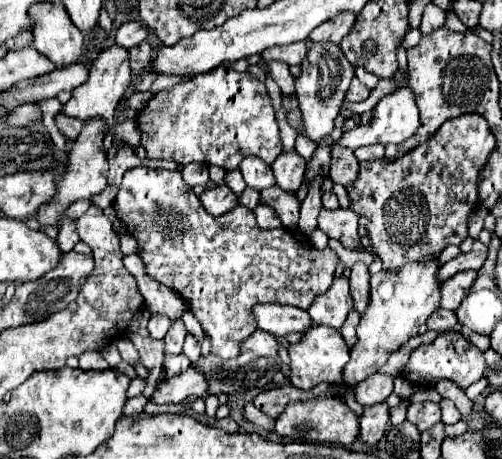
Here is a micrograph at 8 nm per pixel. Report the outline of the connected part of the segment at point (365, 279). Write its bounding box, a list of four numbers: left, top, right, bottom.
[350,264,370,314]

